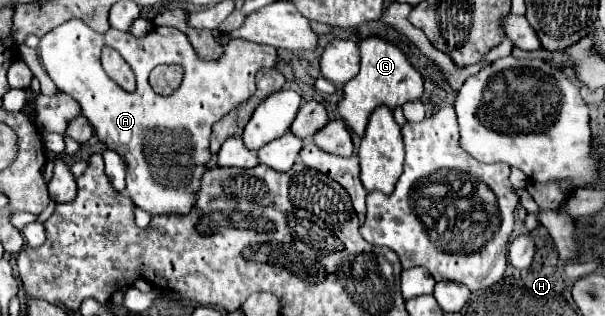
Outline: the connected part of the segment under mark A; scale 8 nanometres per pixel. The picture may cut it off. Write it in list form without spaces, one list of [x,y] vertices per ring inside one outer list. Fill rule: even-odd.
[[[84,23],[58,25],[38,45],[40,61],[54,85],[80,103],[98,139],[126,161],[126,193],[134,205],[150,215],[188,213],[210,159],[208,139],[212,125],[254,95],[258,69],[278,67],[278,51],[270,45],[228,37],[222,49],[222,59],[210,61],[200,57],[176,27],[154,27],[146,37],[110,29],[100,37]],[[102,45],[116,45],[116,51],[132,65],[136,75],[134,93],[126,93],[104,73],[100,65]],[[160,63],[176,63],[184,69],[182,85],[168,97],[156,95],[148,85],[150,71]]]

